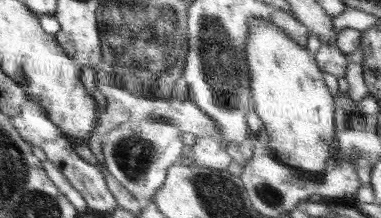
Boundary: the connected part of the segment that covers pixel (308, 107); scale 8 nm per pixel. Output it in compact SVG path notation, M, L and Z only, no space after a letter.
M263 18L248 21L244 53L251 82L252 109L265 126L269 136L267 146L275 152L277 160L299 172L325 172L334 160L336 106L314 55Z

